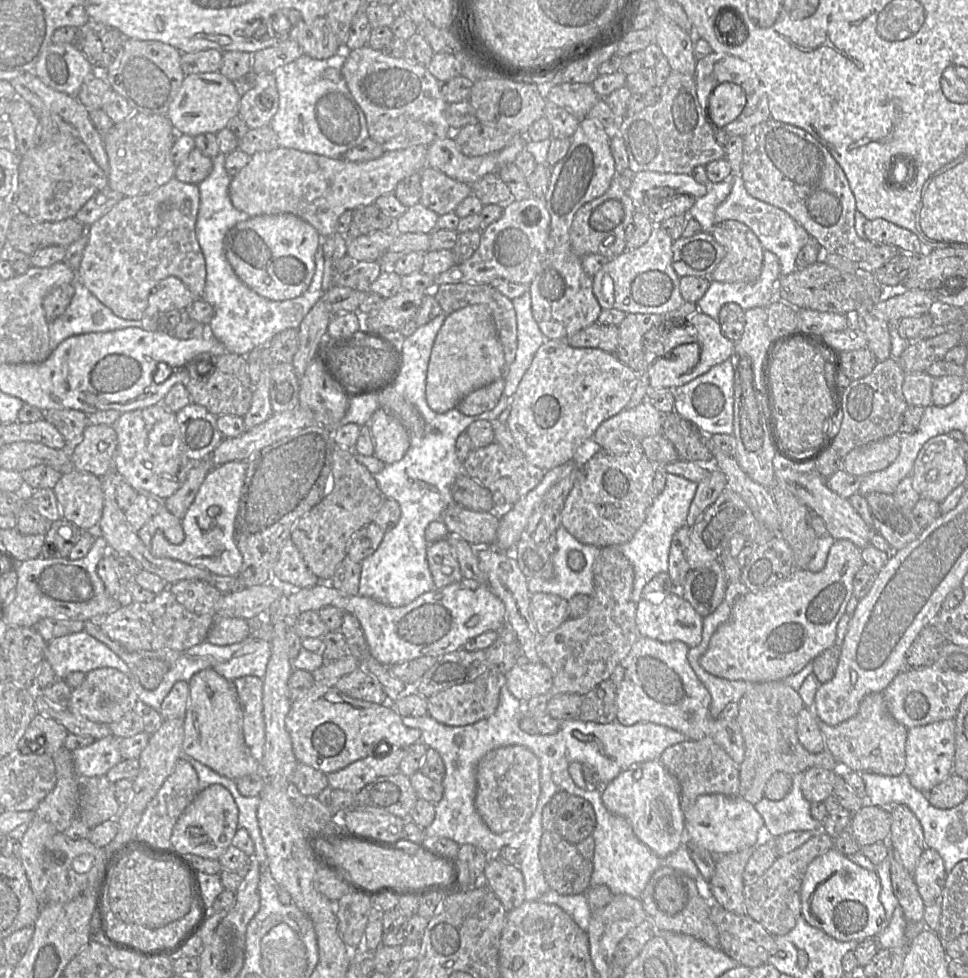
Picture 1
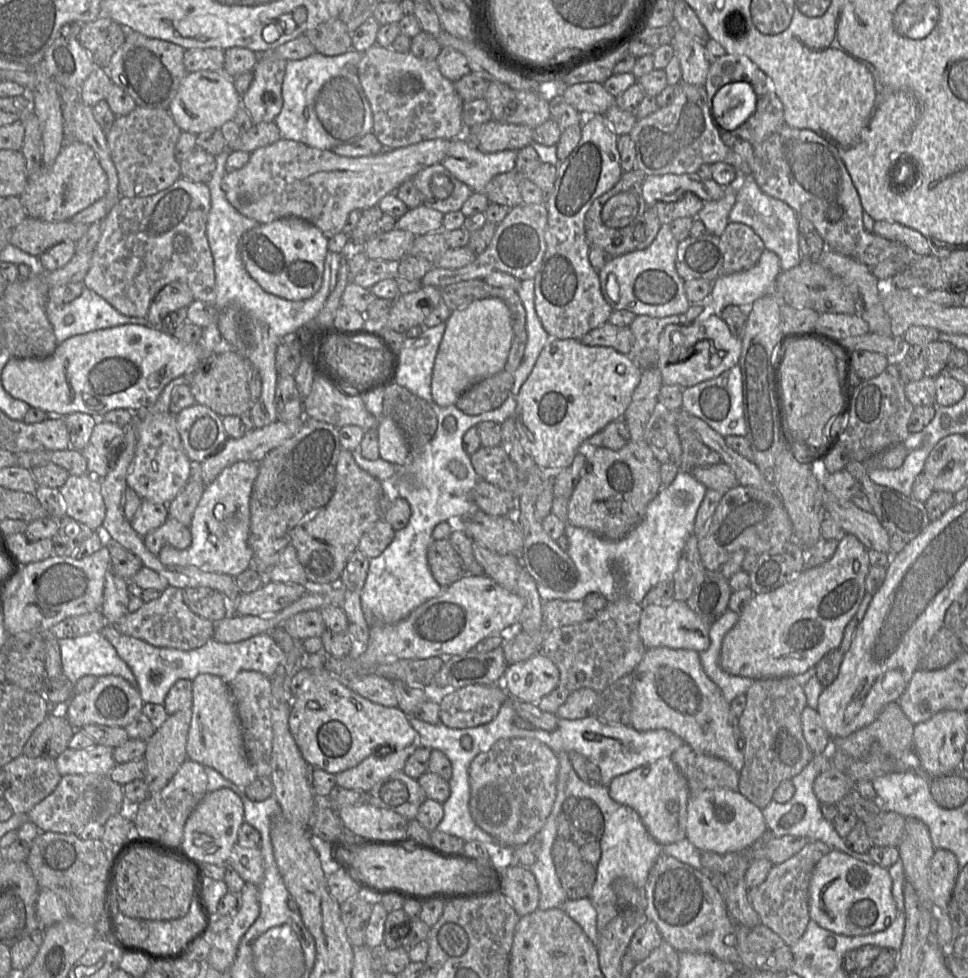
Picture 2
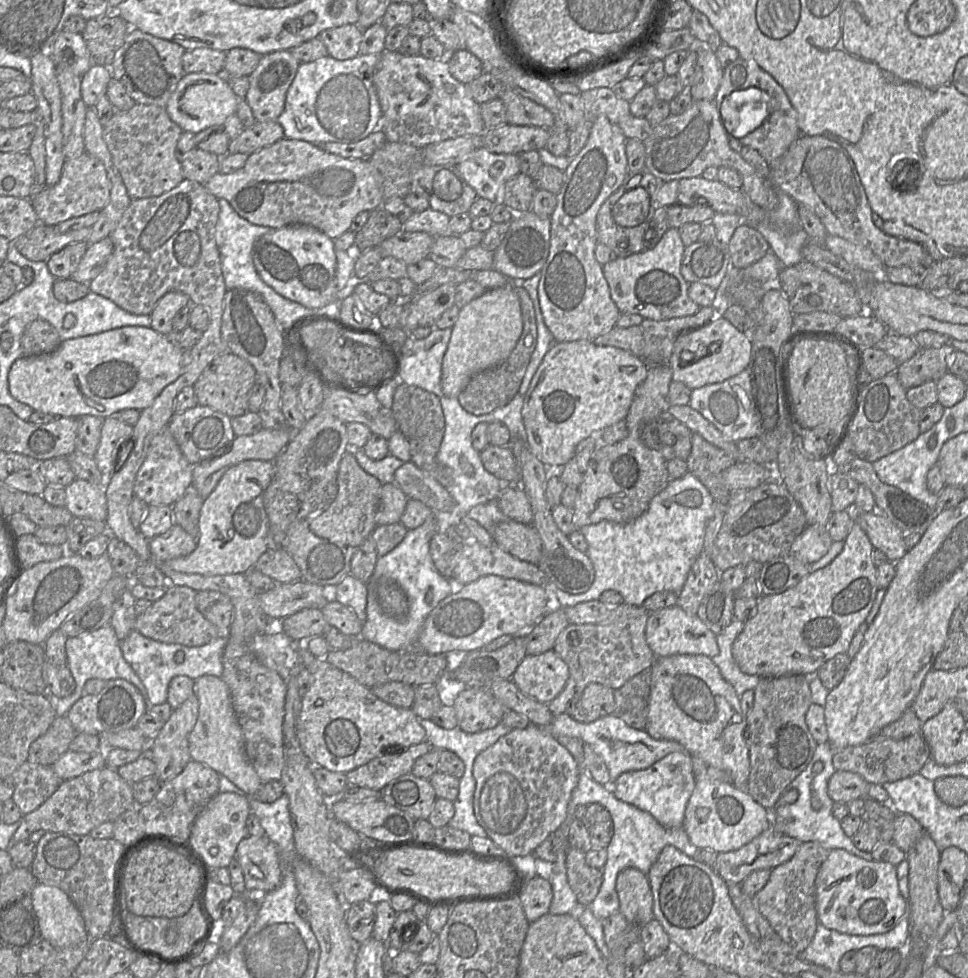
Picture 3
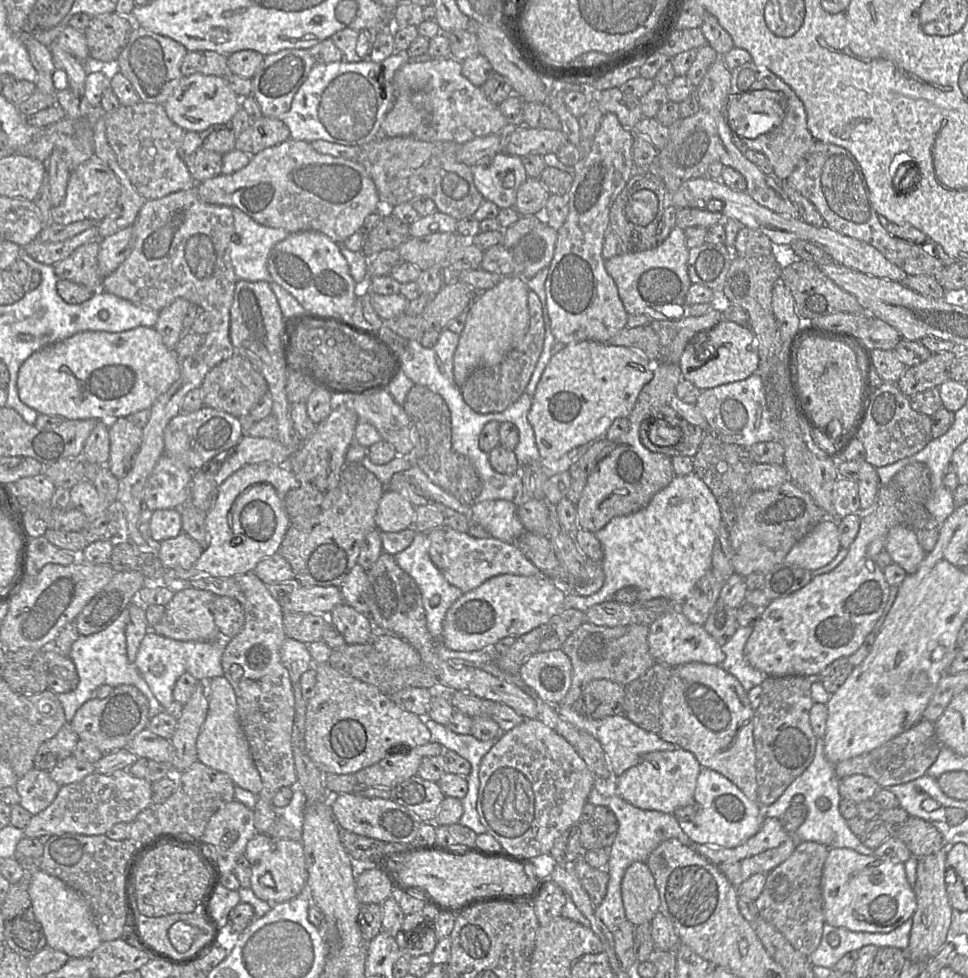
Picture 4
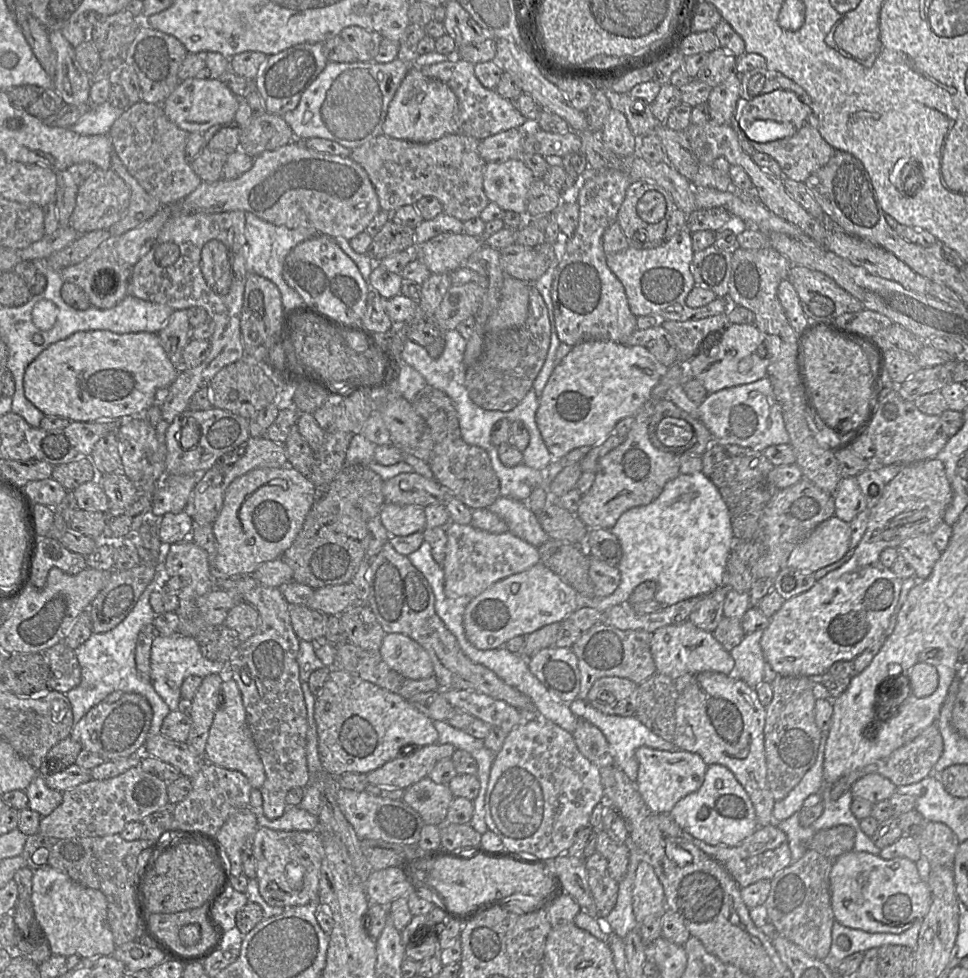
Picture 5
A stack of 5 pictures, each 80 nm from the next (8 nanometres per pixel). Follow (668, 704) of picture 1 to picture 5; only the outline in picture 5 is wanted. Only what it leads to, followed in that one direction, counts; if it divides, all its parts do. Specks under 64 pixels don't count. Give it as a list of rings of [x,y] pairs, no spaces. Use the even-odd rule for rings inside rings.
[[[717,672],[696,673],[677,699],[675,718],[676,726],[672,743],[680,750],[700,755],[707,765],[720,764],[727,767],[748,794],[755,809],[757,827],[774,823],[772,811],[776,801],[767,781],[764,749],[766,707],[759,701],[755,689],[732,675]]]

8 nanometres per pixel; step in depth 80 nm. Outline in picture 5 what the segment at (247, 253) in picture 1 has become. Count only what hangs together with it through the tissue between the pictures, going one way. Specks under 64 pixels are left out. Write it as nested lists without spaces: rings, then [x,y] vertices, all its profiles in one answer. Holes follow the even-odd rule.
[[[317,235],[296,245],[287,255],[283,266],[283,278],[303,298],[307,307],[346,323],[362,324],[366,309],[369,283],[363,278],[355,262],[325,235]]]

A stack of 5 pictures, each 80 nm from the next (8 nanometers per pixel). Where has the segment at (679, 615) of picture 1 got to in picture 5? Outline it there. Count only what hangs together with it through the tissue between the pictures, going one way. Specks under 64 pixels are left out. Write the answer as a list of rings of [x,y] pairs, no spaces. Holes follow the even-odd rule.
[[[689,620],[655,630],[651,637],[650,651],[656,671],[670,678],[700,672],[730,675],[735,665],[730,653],[713,637],[712,633],[699,629]]]

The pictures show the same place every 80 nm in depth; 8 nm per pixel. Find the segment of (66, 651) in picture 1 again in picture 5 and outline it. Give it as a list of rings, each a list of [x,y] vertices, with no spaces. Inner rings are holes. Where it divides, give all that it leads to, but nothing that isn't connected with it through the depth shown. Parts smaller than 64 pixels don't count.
[[[161,543],[157,552],[156,574],[125,619],[111,630],[92,633],[84,643],[74,650],[81,668],[81,681],[78,686],[66,693],[72,706],[74,724],[79,722],[93,706],[102,702],[107,695],[114,691],[121,691],[140,694],[148,700],[152,708],[152,721],[147,737],[161,734],[160,728],[163,720],[171,711],[155,691],[152,683],[143,679],[139,674],[135,662],[135,649],[139,632],[146,625],[152,625],[156,615],[151,607],[149,598],[153,591],[161,587],[163,579],[167,576],[164,560],[169,545]]]

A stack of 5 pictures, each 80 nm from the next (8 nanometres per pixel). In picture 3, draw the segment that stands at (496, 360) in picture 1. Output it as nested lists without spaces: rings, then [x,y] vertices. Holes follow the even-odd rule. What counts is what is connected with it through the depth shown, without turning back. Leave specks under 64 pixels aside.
[[[510,281],[502,287],[486,290],[482,296],[460,308],[442,360],[441,389],[445,396],[457,398],[476,373],[493,369],[510,356],[523,330],[520,301],[514,286]]]

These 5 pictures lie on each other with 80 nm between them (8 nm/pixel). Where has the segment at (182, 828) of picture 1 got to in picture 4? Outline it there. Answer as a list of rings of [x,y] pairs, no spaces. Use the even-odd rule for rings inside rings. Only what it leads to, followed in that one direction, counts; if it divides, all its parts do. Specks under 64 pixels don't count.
[[[234,799],[222,806],[208,821],[199,840],[202,850],[212,858],[222,873],[233,872],[238,858],[245,853],[247,843],[257,834],[254,811]]]

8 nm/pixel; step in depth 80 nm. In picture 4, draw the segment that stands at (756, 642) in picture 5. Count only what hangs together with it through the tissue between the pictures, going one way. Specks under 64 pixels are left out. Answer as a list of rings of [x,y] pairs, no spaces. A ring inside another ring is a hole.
[[[739,626],[729,641],[721,645],[725,659],[719,665],[733,675],[746,691],[759,686],[766,678],[766,675],[753,668],[745,658],[744,647],[751,633],[751,627]]]

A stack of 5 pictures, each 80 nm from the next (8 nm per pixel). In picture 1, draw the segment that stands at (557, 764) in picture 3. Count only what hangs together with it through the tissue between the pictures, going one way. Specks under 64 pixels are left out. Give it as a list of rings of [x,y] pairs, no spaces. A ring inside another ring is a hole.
[[[512,745],[490,751],[477,765],[476,780],[475,807],[492,832],[520,830],[529,822],[541,793],[540,764],[531,750]]]

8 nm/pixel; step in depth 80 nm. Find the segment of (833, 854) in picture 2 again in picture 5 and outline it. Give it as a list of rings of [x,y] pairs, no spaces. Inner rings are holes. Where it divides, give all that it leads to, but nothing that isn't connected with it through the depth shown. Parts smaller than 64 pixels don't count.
[[[851,850],[840,855],[833,861],[832,869],[830,871],[830,892],[835,921],[844,926],[867,932],[901,933],[911,927],[916,920],[922,920],[922,918],[927,914],[931,903],[931,891],[929,885],[925,879],[921,878],[915,861],[906,857],[884,859],[879,854],[871,854],[866,851]]]

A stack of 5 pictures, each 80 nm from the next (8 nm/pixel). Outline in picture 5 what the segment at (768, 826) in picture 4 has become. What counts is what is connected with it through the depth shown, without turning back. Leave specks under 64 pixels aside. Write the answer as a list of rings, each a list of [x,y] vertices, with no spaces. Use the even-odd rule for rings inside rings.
[[[775,823],[758,827],[747,840],[736,846],[710,845],[693,837],[686,831],[682,831],[682,837],[682,839],[692,843],[718,861],[740,888],[749,886],[762,879],[771,880],[777,873],[792,863],[787,836]]]

